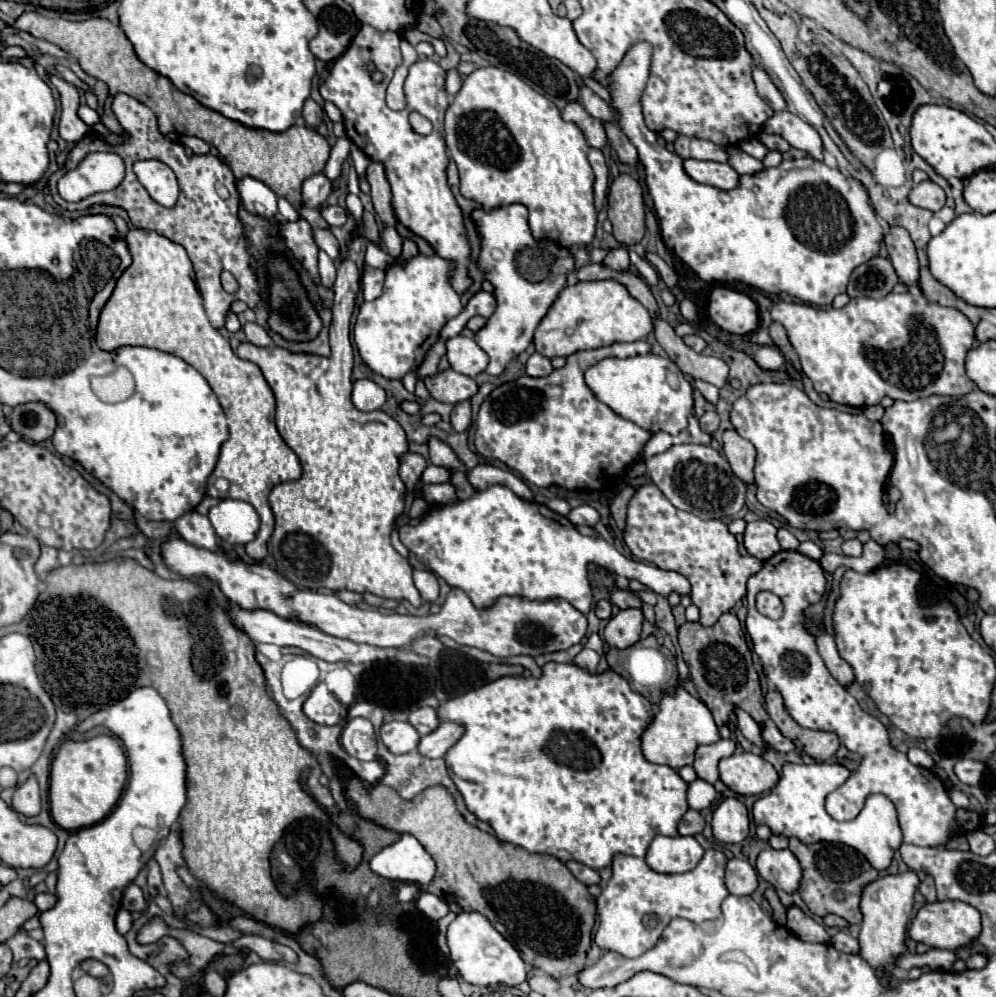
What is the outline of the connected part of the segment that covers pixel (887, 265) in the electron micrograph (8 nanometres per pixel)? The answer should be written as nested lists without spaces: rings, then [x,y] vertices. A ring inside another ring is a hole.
[[[874,257],[852,271],[846,293],[850,297],[880,299],[880,297],[886,297],[896,283],[898,283],[898,275],[890,259]]]

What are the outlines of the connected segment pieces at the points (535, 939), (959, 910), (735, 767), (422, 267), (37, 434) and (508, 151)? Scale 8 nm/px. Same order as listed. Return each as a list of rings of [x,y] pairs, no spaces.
[[[378,783],[356,799],[356,807],[358,805],[362,819],[396,833],[414,835],[420,845],[432,855],[436,863],[436,875],[428,885],[430,893],[438,895],[446,903],[456,901],[464,911],[482,913],[502,937],[516,943],[520,957],[526,963],[548,973],[550,977],[560,979],[566,975],[578,975],[578,971],[582,971],[586,951],[590,949],[590,931],[596,917],[596,903],[588,895],[586,885],[578,883],[578,879],[574,879],[574,875],[566,871],[566,865],[562,861],[550,855],[528,853],[526,849],[514,847],[512,843],[502,843],[494,835],[488,835],[466,823],[464,817],[458,813],[454,799],[444,787],[428,787],[414,799],[406,801],[394,789]]]
[[[936,901],[936,903],[926,903],[916,917],[910,923],[908,937],[914,939],[916,943],[924,943],[928,947],[936,949],[958,949],[968,943],[972,943],[978,937],[980,931],[980,915],[974,907],[958,901]]]
[[[734,753],[718,765],[720,781],[738,795],[760,795],[778,783],[774,767],[754,753]]]
[[[418,253],[410,261],[396,259],[386,269],[382,295],[358,307],[354,323],[354,343],[362,361],[386,379],[402,381],[406,373],[416,371],[428,349],[438,341],[438,335],[448,319],[462,311],[460,295],[452,289],[456,263],[438,253]]]
[[[30,401],[12,407],[12,415],[8,423],[10,429],[16,431],[20,437],[30,439],[34,443],[42,443],[50,439],[56,429],[56,415],[48,405],[40,401]]]
[[[482,67],[466,77],[462,89],[446,111],[444,121],[446,147],[456,161],[460,173],[460,193],[466,199],[480,203],[484,209],[496,209],[512,203],[522,203],[530,215],[530,229],[536,241],[552,239],[560,247],[590,245],[596,227],[594,209],[594,171],[588,163],[588,143],[584,133],[560,117],[558,107],[544,95],[536,93],[517,74],[498,67]]]

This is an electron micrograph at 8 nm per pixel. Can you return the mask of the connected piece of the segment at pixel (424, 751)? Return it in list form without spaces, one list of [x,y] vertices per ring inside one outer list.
[[[440,723],[438,729],[420,739],[418,753],[428,759],[438,759],[458,741],[458,735],[462,735],[462,727],[456,723]]]

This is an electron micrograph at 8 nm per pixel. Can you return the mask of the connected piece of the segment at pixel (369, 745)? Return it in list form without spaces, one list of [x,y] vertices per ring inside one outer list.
[[[356,717],[350,719],[344,729],[342,729],[342,737],[340,737],[342,747],[346,749],[346,753],[350,757],[362,759],[362,761],[372,761],[376,759],[376,751],[378,751],[378,743],[376,743],[376,735],[374,735],[374,727],[368,719],[364,717]]]

